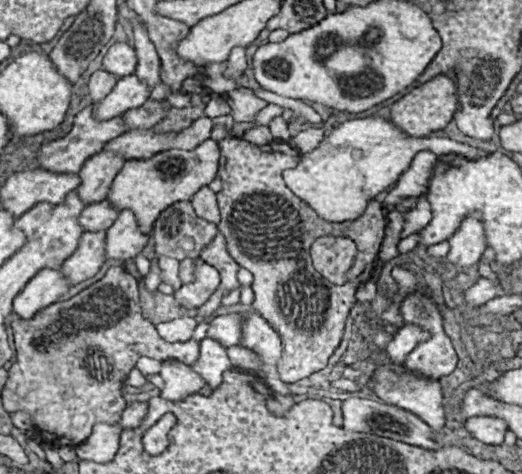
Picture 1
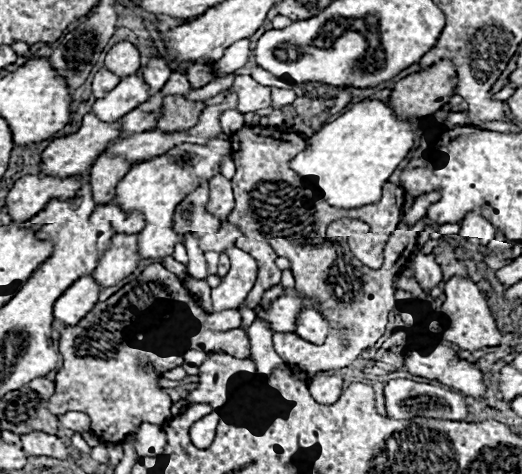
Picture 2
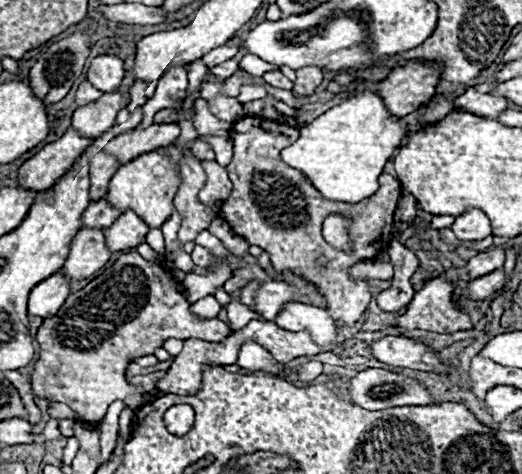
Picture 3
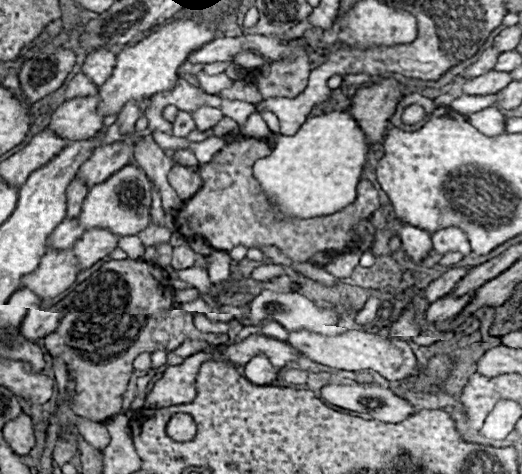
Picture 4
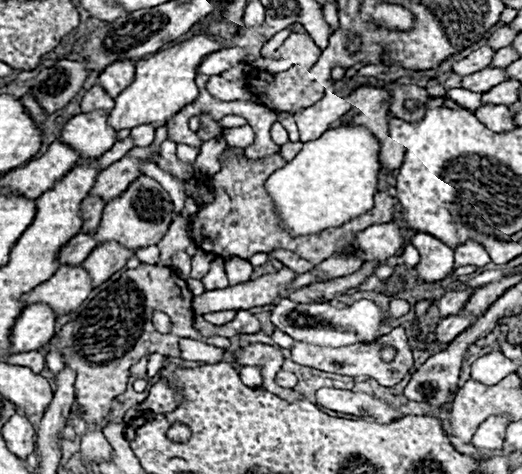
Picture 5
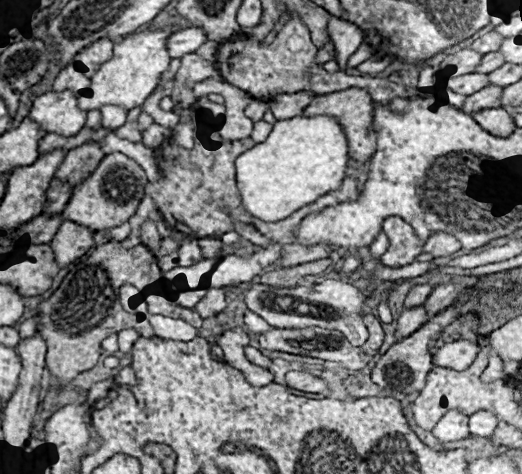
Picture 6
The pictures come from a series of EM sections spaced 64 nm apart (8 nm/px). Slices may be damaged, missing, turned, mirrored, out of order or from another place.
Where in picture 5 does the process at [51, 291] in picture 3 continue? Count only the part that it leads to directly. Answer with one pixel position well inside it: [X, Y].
[34, 330]

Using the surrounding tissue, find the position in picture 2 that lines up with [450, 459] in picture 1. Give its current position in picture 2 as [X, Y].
[501, 436]

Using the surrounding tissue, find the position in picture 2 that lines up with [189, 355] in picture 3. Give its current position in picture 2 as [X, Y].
[213, 366]

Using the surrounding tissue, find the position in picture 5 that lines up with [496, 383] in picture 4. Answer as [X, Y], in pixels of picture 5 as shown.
[494, 389]

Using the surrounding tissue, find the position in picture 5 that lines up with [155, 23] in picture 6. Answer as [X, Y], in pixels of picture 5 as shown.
[178, 45]

